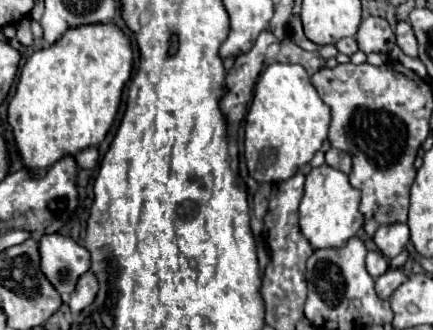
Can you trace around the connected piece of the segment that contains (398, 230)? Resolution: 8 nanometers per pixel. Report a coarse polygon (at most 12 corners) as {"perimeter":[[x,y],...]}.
{"perimeter":[[406,224],[380,226],[374,244],[386,258],[408,244]]}

